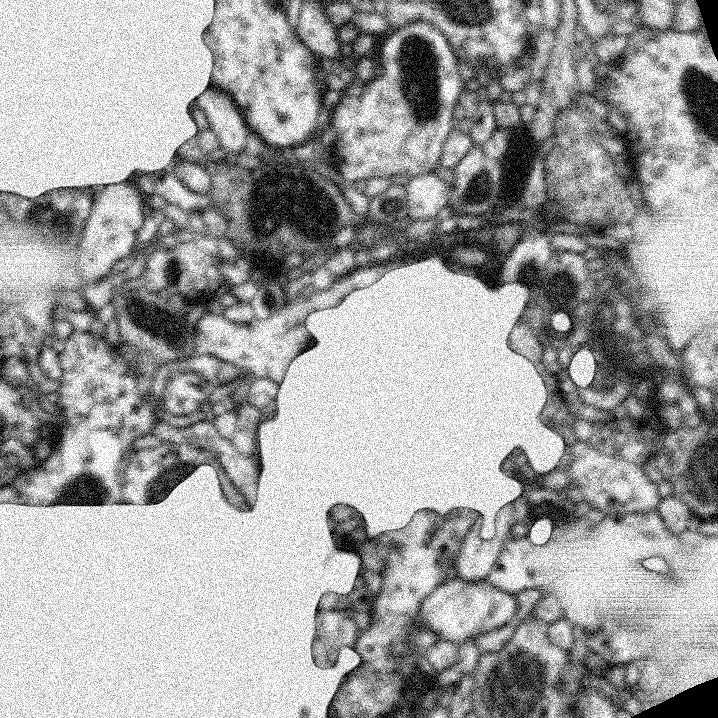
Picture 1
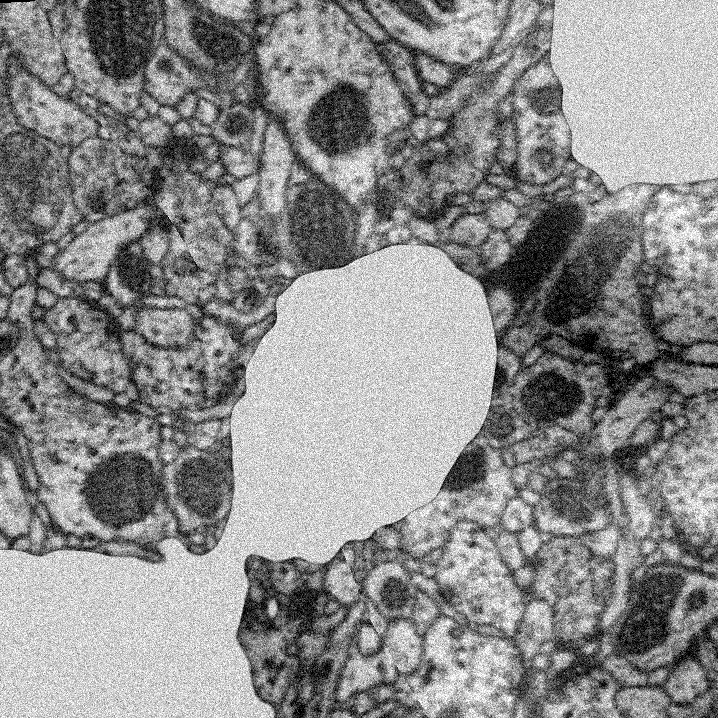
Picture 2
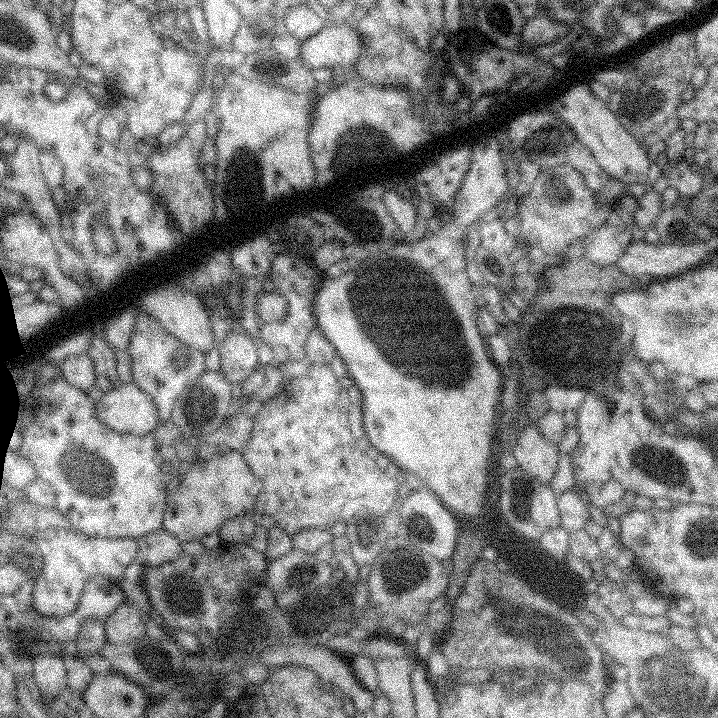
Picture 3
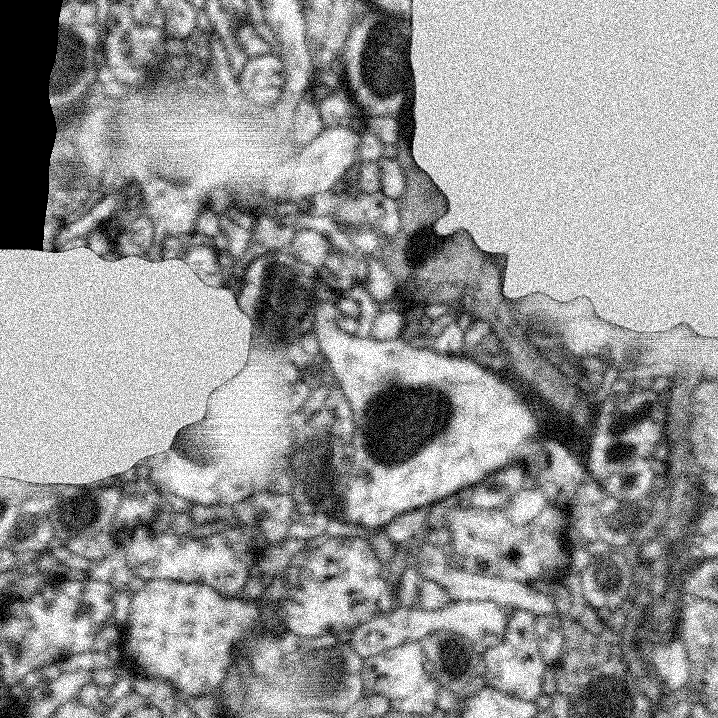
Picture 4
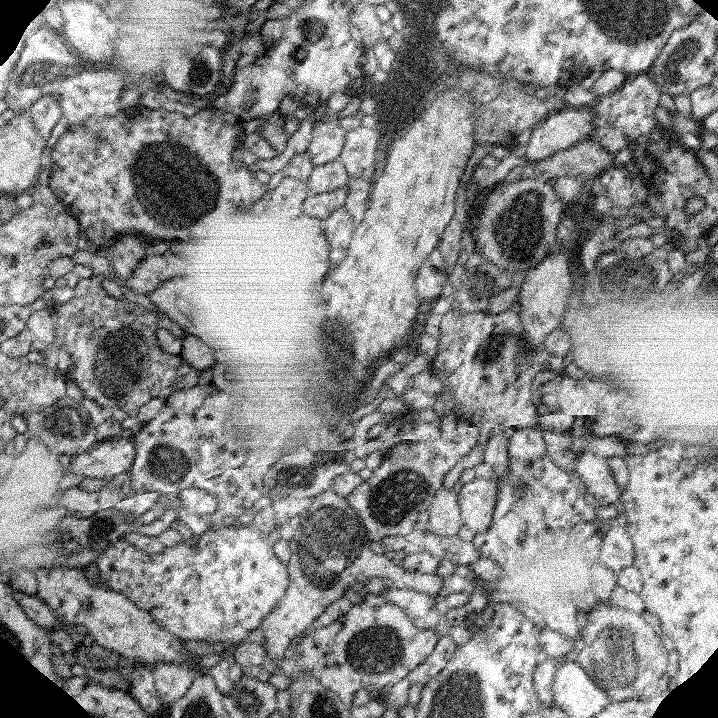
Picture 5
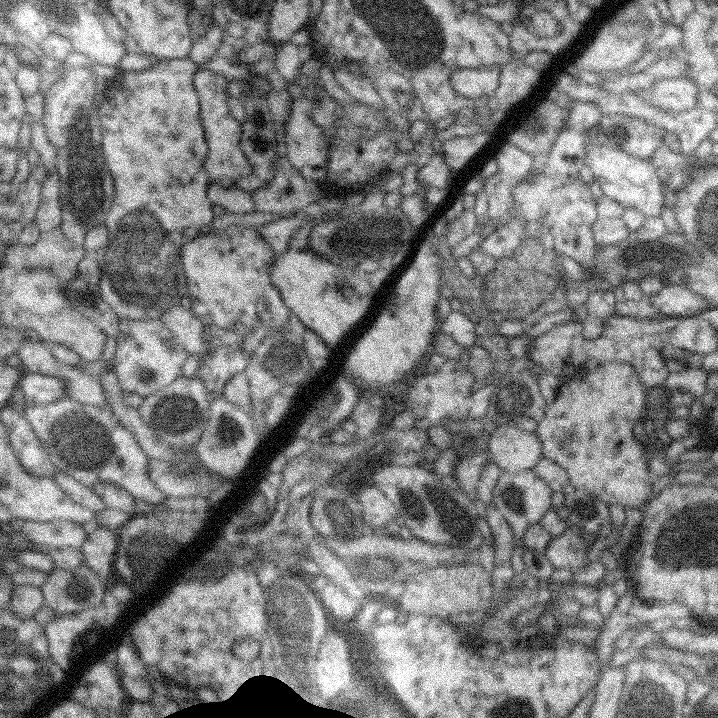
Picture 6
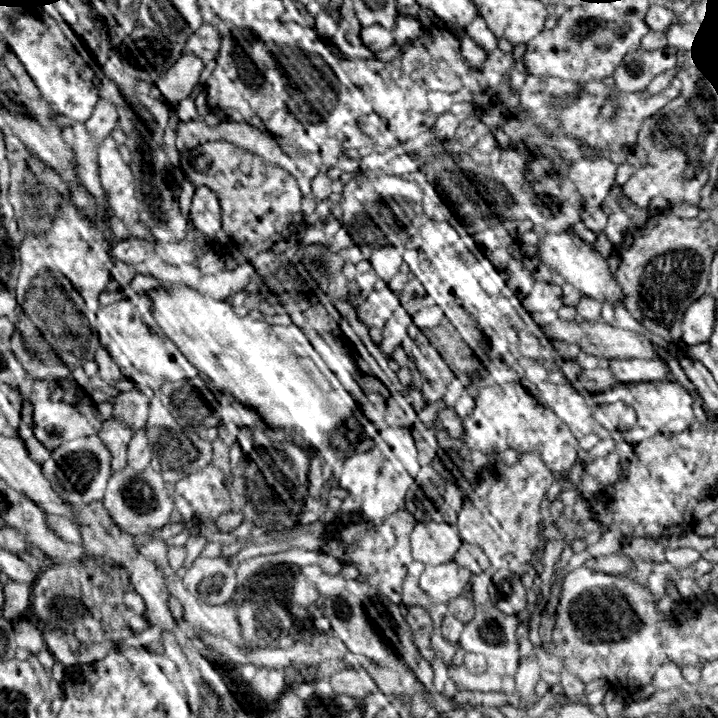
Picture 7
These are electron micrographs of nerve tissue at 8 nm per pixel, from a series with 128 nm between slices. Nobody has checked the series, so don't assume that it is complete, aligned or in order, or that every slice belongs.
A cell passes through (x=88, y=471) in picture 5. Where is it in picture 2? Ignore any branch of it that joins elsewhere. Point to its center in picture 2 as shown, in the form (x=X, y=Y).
(x=162, y=326)

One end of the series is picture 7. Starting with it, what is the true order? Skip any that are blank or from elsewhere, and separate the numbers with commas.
7, 6, 4, 1, 3, 2, 5

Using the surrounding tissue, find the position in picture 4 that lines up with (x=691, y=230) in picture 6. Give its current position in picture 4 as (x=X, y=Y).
(x=403, y=94)

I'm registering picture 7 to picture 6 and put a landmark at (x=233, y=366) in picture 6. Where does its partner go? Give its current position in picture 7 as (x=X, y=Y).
(x=136, y=416)

